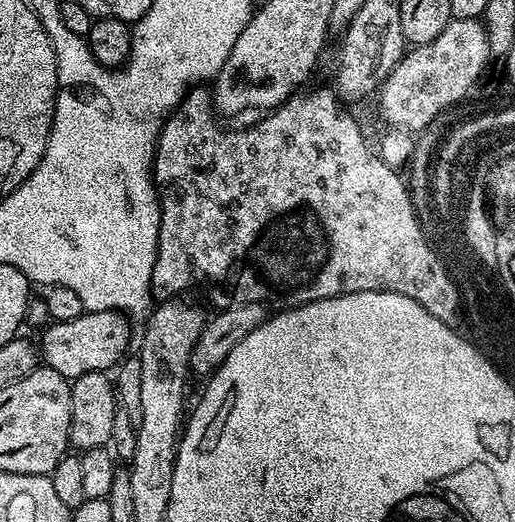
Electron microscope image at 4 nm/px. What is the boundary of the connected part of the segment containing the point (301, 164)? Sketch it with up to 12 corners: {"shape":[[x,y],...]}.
{"shape":[[333,90],[154,145],[151,288],[460,296]]}

